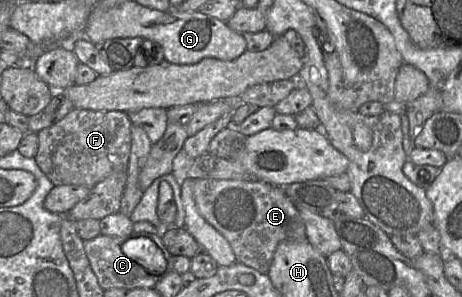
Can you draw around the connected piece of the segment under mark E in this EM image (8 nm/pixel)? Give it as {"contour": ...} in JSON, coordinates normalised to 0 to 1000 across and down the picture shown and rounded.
{"contour":[[[418,603],[418,660],[435,727],[474,778],[496,815],[513,879],[569,923],[580,923],[593,848],[610,811],[660,811],[660,754],[639,684],[604,626],[565,606]]]}

